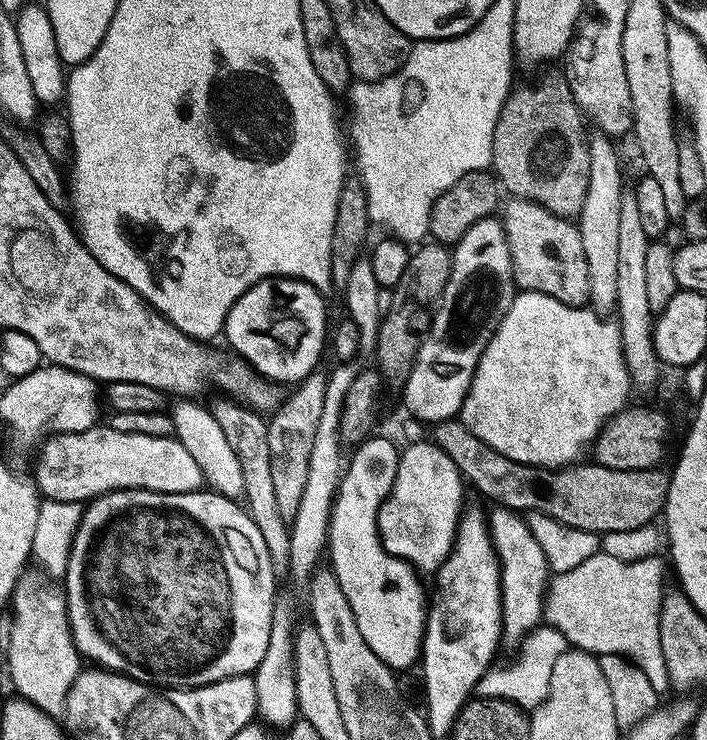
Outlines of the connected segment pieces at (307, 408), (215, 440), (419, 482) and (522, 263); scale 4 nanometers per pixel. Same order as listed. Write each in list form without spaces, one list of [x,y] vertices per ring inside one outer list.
[[[315,370],[306,379],[299,381],[297,387],[288,398],[288,400],[279,405],[279,408],[273,413],[268,422],[268,445],[270,449],[270,471],[272,477],[272,485],[276,499],[278,512],[281,518],[286,522],[291,522],[298,512],[300,500],[304,492],[306,480],[308,480],[308,466],[310,460],[310,452],[312,452],[314,436],[317,432],[318,422],[322,416],[322,408],[324,408],[324,400],[326,396],[326,388],[329,384],[327,377],[324,378],[321,371]]]
[[[180,398],[175,401],[176,405],[173,408],[171,405],[170,415],[176,427],[174,435],[182,442],[182,446],[186,446],[186,450],[190,450],[194,462],[198,462],[198,470],[202,470],[205,485],[219,496],[239,501],[246,492],[242,465],[233,447],[226,442],[222,427],[215,421],[211,411],[207,407],[195,404],[196,402],[192,398]]]
[[[409,443],[401,451],[392,492],[380,507],[376,525],[382,547],[391,556],[412,565],[417,573],[437,573],[453,550],[456,525],[465,503],[463,487],[465,485],[454,462],[450,462],[447,454],[435,443]]]
[[[519,198],[503,205],[502,231],[508,239],[512,261],[512,278],[517,289],[541,292],[558,298],[564,304],[584,306],[589,303],[590,278],[579,227],[571,219],[546,210],[541,204]]]

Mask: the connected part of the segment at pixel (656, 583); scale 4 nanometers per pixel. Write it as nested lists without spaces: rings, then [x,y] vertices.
[[[599,550],[592,557],[586,559],[580,566],[575,566],[574,570],[566,570],[565,573],[555,573],[548,581],[548,591],[544,597],[544,614],[543,619],[553,628],[560,631],[566,638],[567,643],[573,649],[580,649],[584,652],[591,652],[597,657],[602,655],[618,655],[625,658],[630,658],[631,662],[636,665],[638,670],[642,671],[646,678],[650,680],[650,685],[659,694],[664,694],[669,691],[666,660],[658,650],[653,650],[654,646],[659,642],[658,617],[660,615],[660,601],[664,599],[666,585],[664,585],[664,568],[666,572],[666,560],[663,555],[655,554],[644,557],[641,560],[634,561],[619,561],[618,558],[612,558],[603,550]]]

